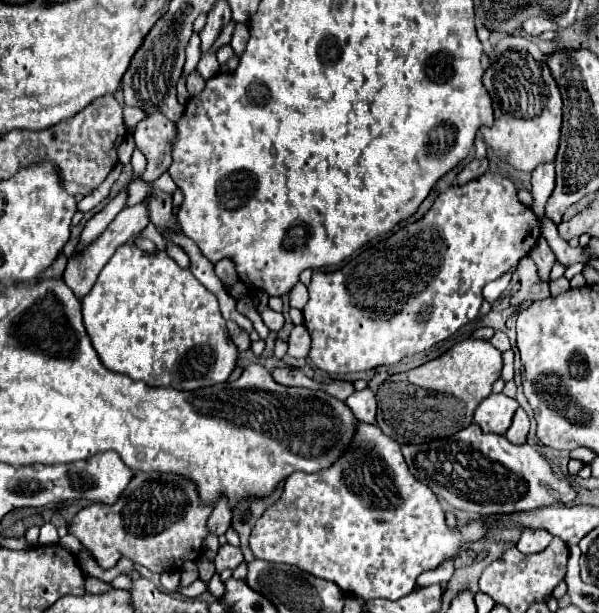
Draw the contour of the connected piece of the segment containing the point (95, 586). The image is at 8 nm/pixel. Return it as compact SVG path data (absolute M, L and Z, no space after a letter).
M86 577L86 591L88 591L88 593L106 593L106 591L110 591L110 589L112 589L110 583L100 581L100 579L96 579L96 577Z

